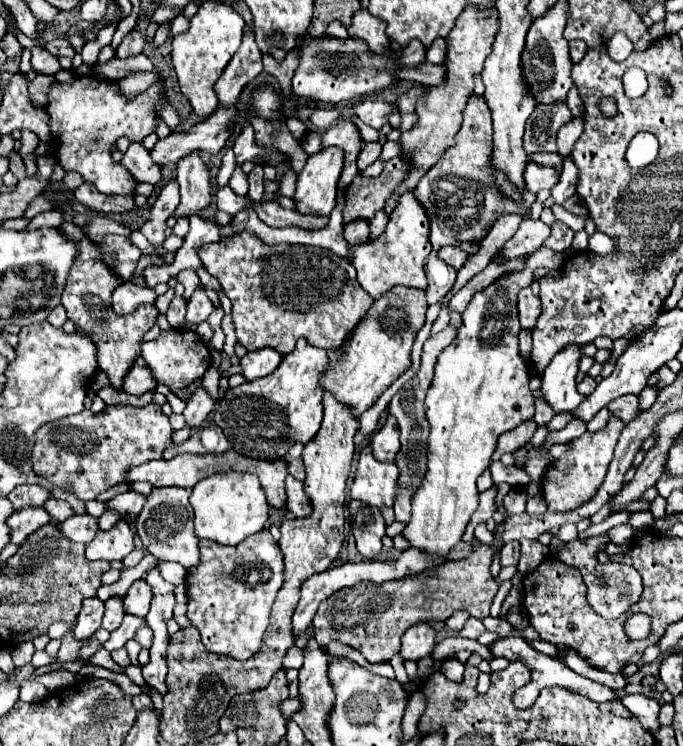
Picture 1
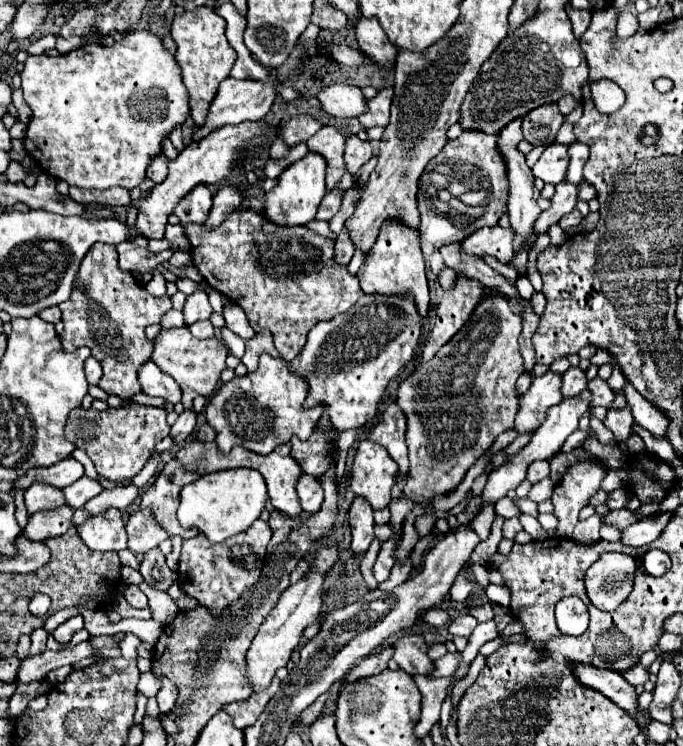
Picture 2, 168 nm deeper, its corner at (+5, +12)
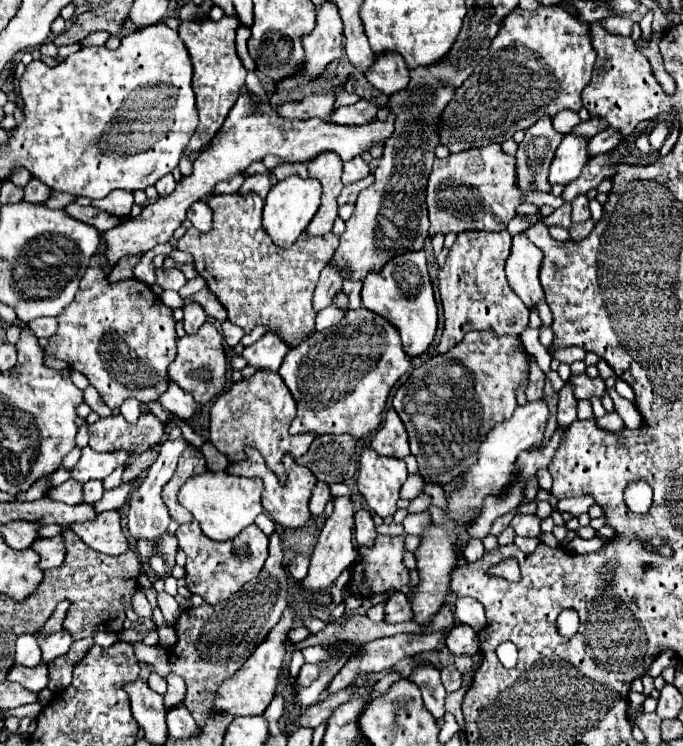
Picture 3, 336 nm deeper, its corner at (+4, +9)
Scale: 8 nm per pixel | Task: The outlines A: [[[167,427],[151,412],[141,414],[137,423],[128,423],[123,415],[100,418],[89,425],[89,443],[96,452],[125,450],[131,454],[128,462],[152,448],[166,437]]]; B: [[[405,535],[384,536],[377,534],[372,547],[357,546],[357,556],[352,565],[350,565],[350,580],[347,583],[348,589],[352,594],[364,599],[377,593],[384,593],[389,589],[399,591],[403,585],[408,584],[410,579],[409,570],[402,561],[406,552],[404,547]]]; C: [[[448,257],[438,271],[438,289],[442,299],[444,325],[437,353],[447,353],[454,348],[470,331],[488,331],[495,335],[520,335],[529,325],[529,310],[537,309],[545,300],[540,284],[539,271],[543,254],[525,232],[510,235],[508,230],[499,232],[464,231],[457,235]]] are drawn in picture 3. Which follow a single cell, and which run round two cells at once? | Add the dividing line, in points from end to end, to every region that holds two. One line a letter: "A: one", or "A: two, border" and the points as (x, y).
A: one
B: one
C: two, border (513, 236), (511, 238), (510, 252), (504, 266), (504, 273), (513, 292), (529, 309)

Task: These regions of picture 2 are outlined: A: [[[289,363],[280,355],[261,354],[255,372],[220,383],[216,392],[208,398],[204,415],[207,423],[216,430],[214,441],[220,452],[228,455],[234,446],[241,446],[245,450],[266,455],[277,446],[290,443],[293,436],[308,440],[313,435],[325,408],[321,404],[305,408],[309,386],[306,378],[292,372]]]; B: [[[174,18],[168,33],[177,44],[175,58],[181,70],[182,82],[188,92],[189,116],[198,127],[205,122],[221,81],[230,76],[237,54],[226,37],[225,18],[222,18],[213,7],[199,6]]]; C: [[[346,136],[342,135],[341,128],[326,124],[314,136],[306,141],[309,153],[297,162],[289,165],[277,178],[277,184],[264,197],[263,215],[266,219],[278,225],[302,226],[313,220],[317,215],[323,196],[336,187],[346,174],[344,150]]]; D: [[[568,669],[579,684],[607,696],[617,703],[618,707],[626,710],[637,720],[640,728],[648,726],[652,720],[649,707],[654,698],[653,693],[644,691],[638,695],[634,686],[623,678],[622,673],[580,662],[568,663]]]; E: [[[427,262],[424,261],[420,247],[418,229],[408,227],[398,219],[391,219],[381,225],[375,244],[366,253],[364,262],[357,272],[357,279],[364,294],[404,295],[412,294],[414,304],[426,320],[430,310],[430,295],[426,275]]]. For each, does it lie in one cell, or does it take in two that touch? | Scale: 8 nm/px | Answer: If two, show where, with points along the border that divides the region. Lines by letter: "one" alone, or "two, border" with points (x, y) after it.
A: one
B: one
C: two, border (310, 151), (316, 151), (326, 163), (325, 184), (328, 190)
D: two, border (638, 695), (637, 708), (649, 721)
E: one

